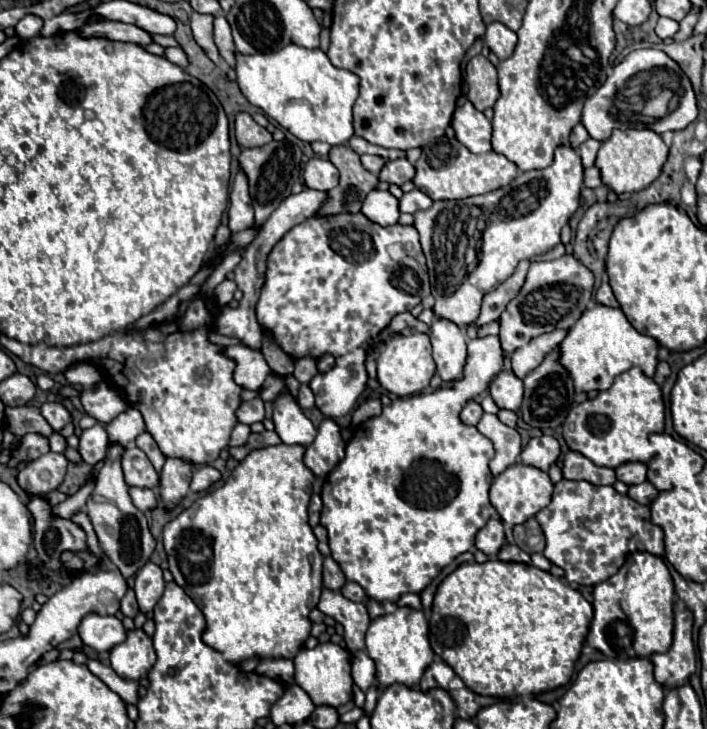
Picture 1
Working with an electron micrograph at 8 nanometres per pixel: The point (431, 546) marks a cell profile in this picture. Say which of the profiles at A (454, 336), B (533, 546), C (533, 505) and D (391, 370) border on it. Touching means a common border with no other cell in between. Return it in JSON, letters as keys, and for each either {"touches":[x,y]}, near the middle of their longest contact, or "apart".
{"A":{"touches":[463,366]},"B":"apart","C":{"touches":[489,498]},"D":{"touches":[413,394]}}

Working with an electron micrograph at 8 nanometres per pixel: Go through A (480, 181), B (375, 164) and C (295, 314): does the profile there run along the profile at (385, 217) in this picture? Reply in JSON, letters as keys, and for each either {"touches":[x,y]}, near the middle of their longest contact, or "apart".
{"A":"apart","B":"apart","C":{"touches":[375,221]}}

